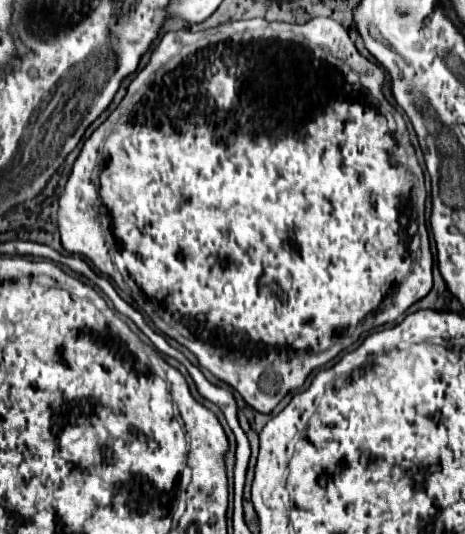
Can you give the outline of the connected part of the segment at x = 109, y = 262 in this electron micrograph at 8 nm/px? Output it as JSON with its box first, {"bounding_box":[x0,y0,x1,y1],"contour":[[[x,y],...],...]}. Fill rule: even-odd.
{"bounding_box":[58,18,432,414],"contour":[[[252,18],[252,20],[224,22],[224,24],[216,26],[216,28],[198,32],[184,29],[166,32],[156,50],[152,52],[150,64],[140,70],[130,83],[125,97],[114,110],[114,116],[109,116],[86,140],[86,144],[83,145],[74,163],[72,174],[68,178],[68,184],[66,184],[66,190],[60,196],[60,208],[58,208],[58,232],[60,232],[60,238],[62,238],[64,250],[70,252],[70,254],[86,256],[102,274],[110,276],[120,290],[124,290],[126,294],[132,296],[138,310],[146,312],[144,304],[146,304],[146,298],[148,298],[148,302],[154,306],[152,312],[148,312],[152,316],[152,322],[154,324],[160,324],[160,322],[168,324],[168,326],[156,326],[160,332],[174,338],[178,344],[186,346],[198,358],[202,368],[206,368],[212,376],[216,376],[218,380],[232,386],[244,398],[244,402],[248,406],[252,406],[256,412],[270,414],[290,390],[300,388],[304,384],[306,376],[314,368],[320,368],[326,362],[330,362],[332,358],[336,358],[344,348],[352,346],[360,338],[360,334],[368,332],[370,328],[394,322],[414,302],[422,300],[432,290],[432,252],[430,252],[430,242],[428,242],[428,234],[426,234],[426,226],[424,226],[424,202],[426,202],[424,174],[422,174],[422,168],[420,168],[418,158],[414,154],[414,148],[410,144],[410,136],[408,136],[404,118],[402,118],[400,112],[396,112],[392,106],[386,104],[386,98],[382,94],[382,84],[384,84],[382,68],[378,64],[370,62],[368,58],[364,58],[362,54],[358,54],[358,50],[354,46],[354,42],[350,40],[348,32],[338,22],[334,22],[330,18],[312,18],[306,24],[284,24],[284,22],[268,22],[268,20],[262,20],[262,18]]]}

